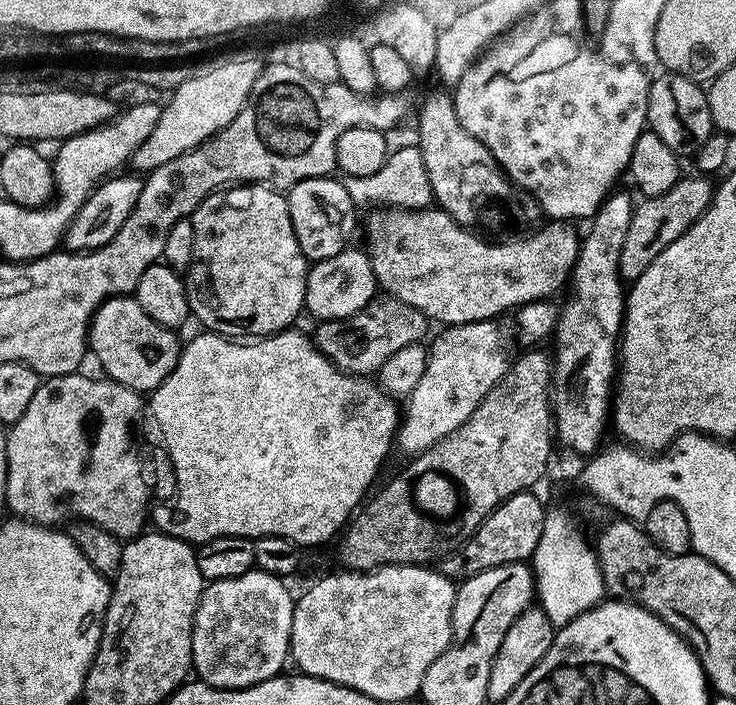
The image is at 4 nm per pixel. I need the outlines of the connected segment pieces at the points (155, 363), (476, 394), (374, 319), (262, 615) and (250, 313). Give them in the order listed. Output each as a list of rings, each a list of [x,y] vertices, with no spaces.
[[[131,295],[112,296],[92,315],[92,323],[88,326],[88,346],[98,354],[105,367],[105,377],[116,380],[122,386],[133,388],[135,392],[150,394],[174,370],[180,357],[182,340],[179,340],[173,329],[162,326],[138,306],[138,302]]]
[[[555,299],[535,300],[529,304],[523,304],[521,308],[515,309],[507,318],[494,320],[483,320],[482,322],[470,322],[469,324],[453,324],[440,330],[436,337],[431,337],[432,344],[428,348],[428,361],[426,362],[426,374],[422,374],[418,386],[414,386],[412,395],[407,397],[406,405],[402,412],[400,427],[394,441],[397,449],[408,455],[408,458],[415,458],[422,452],[427,452],[438,442],[442,442],[448,436],[453,436],[478,410],[482,398],[494,390],[494,386],[508,372],[508,369],[517,355],[516,339],[520,339],[520,348],[531,349],[539,340],[544,340],[553,335],[556,330],[556,323],[560,317],[561,305],[555,304]]]
[[[380,294],[350,318],[321,320],[315,326],[316,349],[333,366],[351,375],[368,378],[379,372],[382,362],[386,362],[390,354],[402,350],[402,346],[421,343],[425,339],[423,336],[429,335],[430,321],[421,312],[414,310],[414,306],[406,306],[406,302],[398,298]]]
[[[252,569],[248,571],[246,574],[239,575],[238,578],[230,578],[230,579],[220,579],[214,580],[210,583],[207,583],[204,587],[204,592],[202,598],[199,600],[198,610],[195,614],[195,630],[192,635],[192,662],[193,669],[197,674],[197,677],[201,679],[204,683],[208,685],[214,685],[216,688],[249,688],[250,685],[256,685],[258,682],[266,681],[271,677],[279,675],[285,668],[283,668],[284,664],[287,665],[290,653],[291,653],[291,639],[292,639],[292,630],[293,630],[293,610],[295,608],[295,597],[291,596],[287,586],[287,584],[281,577],[272,575],[269,572],[262,571],[260,569]]]
[[[244,182],[239,186],[228,186],[217,190],[206,197],[190,217],[194,226],[194,260],[190,269],[192,284],[188,294],[188,306],[193,317],[196,316],[204,323],[203,327],[209,332],[216,332],[219,336],[229,338],[263,338],[273,332],[283,332],[291,329],[299,312],[305,311],[304,295],[306,294],[306,278],[310,261],[300,249],[298,238],[294,234],[294,226],[288,209],[288,197],[283,191],[277,190],[264,182]]]

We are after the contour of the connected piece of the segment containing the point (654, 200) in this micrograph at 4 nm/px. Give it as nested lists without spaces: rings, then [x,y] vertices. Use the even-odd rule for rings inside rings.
[[[685,175],[677,184],[670,186],[666,194],[641,199],[633,207],[630,230],[626,230],[626,242],[622,242],[620,255],[620,274],[625,281],[638,279],[642,270],[646,270],[646,266],[654,262],[654,258],[658,258],[658,254],[662,254],[662,250],[666,250],[666,246],[674,242],[674,238],[690,230],[690,226],[698,222],[700,215],[710,206],[714,191],[713,181],[708,181],[711,179],[703,175],[695,175]]]

